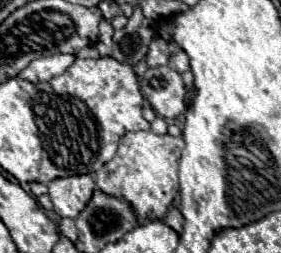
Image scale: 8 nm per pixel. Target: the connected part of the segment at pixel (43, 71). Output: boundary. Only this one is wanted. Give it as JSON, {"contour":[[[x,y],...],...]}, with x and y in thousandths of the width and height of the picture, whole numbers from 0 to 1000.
{"contour":[[[181,217],[125,233],[68,289],[68,312],[89,312],[103,328],[153,328],[217,296],[260,241],[267,241],[260,217]]]}

